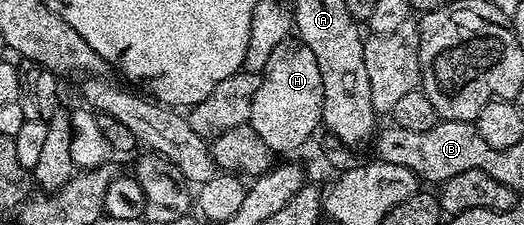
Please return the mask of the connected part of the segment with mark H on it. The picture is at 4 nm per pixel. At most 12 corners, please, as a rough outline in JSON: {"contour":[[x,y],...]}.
{"contour":[[298,37],[260,73],[249,126],[273,154],[323,122],[322,73]]}

